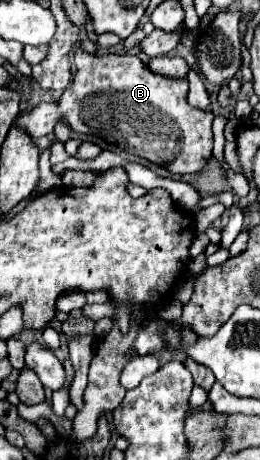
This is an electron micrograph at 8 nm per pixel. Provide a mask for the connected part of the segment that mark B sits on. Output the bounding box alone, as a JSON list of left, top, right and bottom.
[18,49,214,175]

